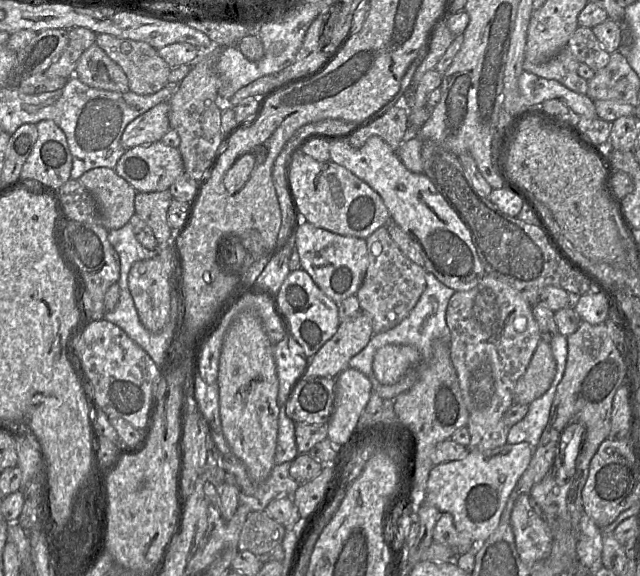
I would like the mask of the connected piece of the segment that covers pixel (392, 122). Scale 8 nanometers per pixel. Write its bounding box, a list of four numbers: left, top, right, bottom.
[346,106,407,151]

